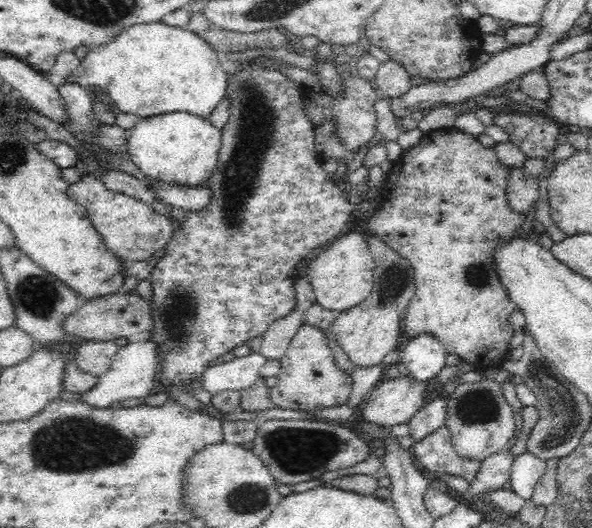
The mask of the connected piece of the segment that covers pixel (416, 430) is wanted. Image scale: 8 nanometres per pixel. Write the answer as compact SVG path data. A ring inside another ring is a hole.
M436 397L409 420L410 436L422 440L424 436L445 425L448 398Z

